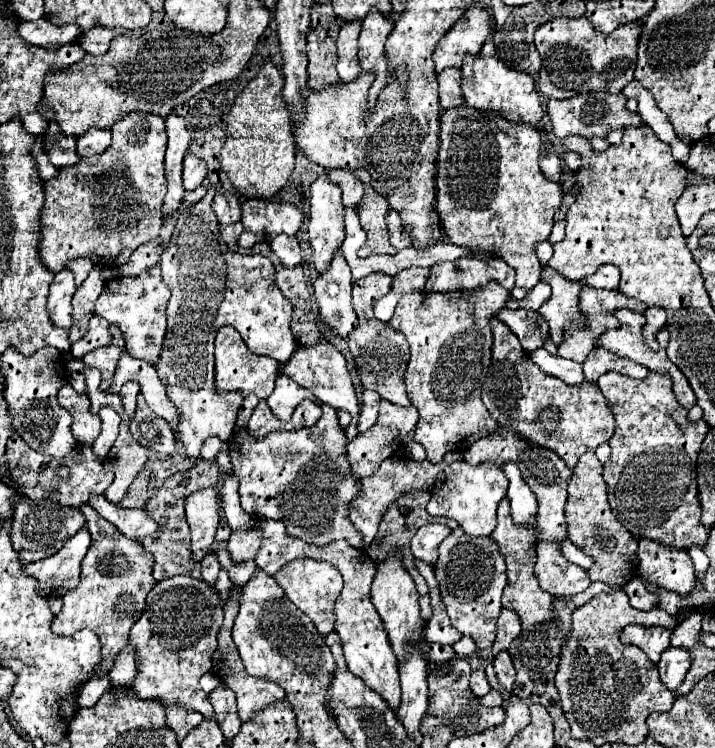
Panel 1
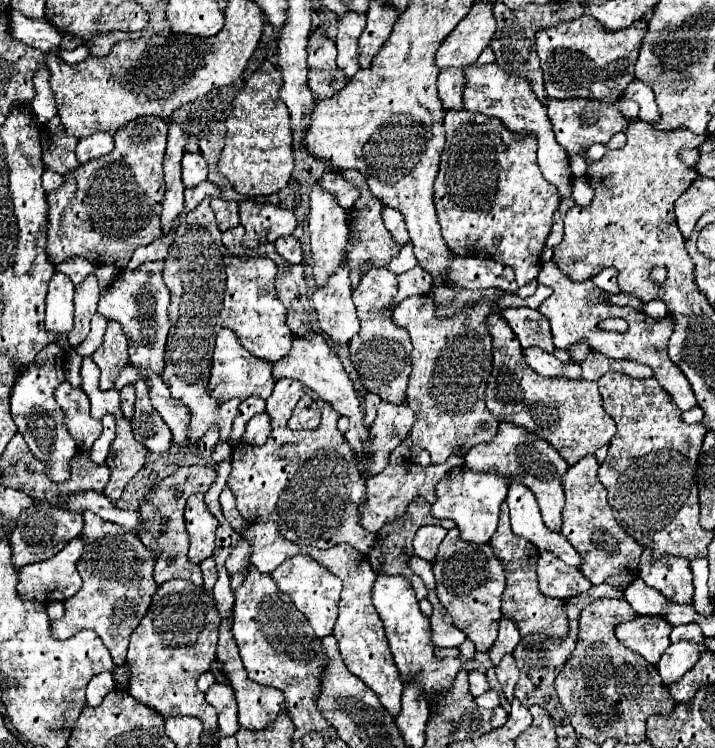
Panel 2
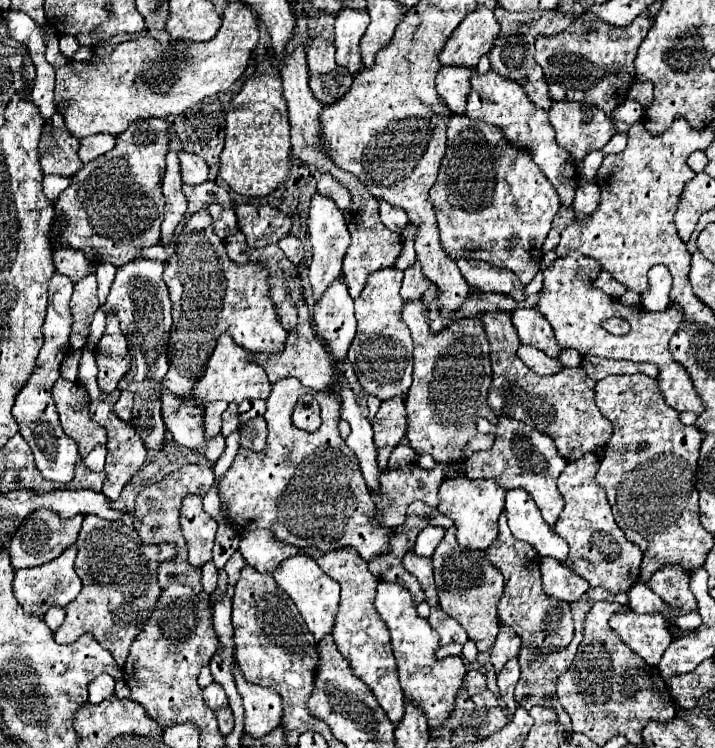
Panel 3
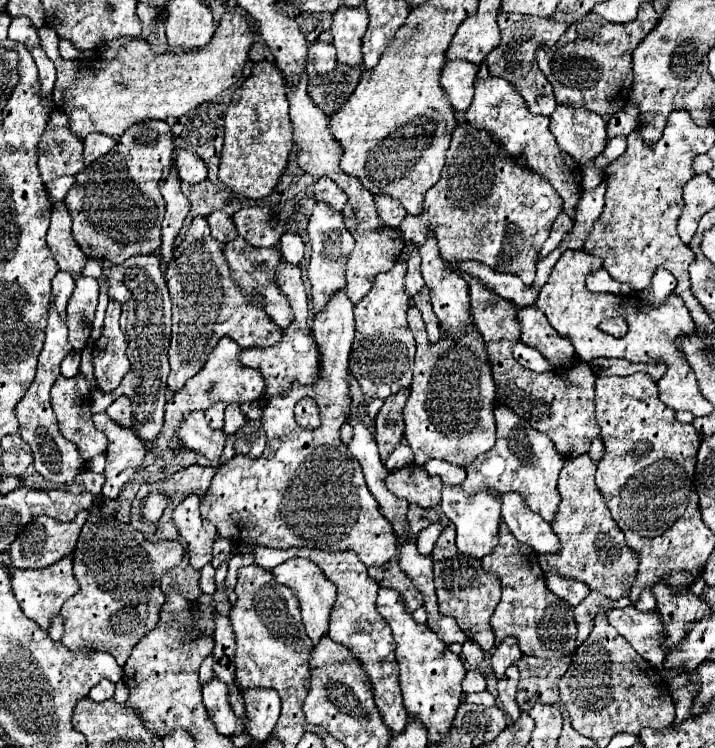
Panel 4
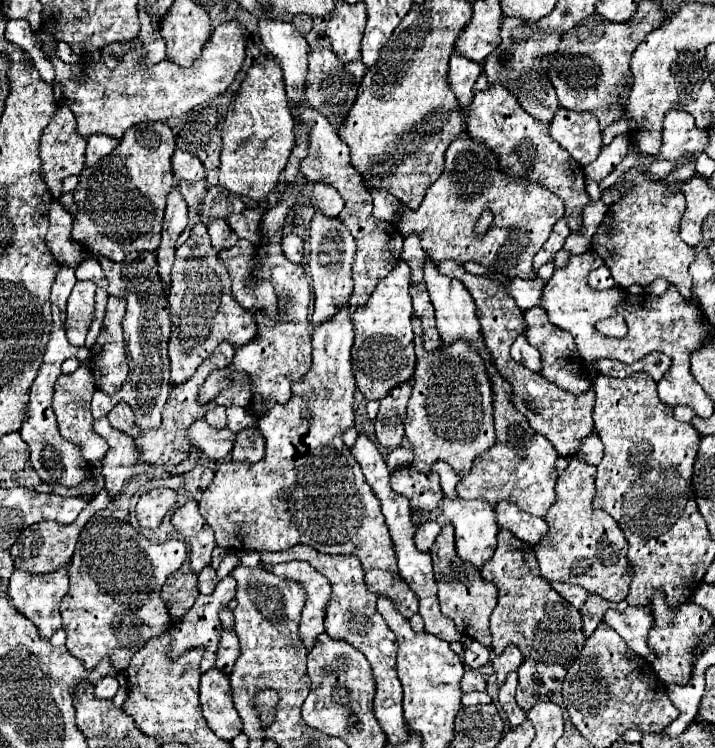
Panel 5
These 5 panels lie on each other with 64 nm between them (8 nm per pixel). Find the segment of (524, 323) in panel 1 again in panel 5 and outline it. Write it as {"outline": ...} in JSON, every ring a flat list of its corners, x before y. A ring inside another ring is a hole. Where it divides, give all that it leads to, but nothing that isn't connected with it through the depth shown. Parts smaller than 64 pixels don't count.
{"outline":[[536,306,524,312,524,320,526,320,526,338,532,346,536,346,542,354,542,370,540,374,544,378,548,378,550,382,558,384,560,388,572,392,572,394,584,394,586,390,590,390,590,380,588,380,588,368,584,364,584,360,580,360,578,352,576,352,576,344,572,340,570,332,564,332,562,328,556,328,552,322,548,322,548,316,544,312,544,308]]}

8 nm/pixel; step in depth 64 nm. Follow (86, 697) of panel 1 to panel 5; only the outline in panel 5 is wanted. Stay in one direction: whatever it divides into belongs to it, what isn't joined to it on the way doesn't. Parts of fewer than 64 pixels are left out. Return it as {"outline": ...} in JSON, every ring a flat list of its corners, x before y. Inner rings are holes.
{"outline":[[106,676,96,684,96,696,98,698,114,698,118,692,118,680,112,676]]}

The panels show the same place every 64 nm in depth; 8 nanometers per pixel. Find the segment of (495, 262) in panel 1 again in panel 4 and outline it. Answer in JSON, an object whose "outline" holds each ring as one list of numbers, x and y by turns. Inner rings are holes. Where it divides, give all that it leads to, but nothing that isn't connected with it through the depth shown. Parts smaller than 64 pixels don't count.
{"outline":[[460,262,458,264,460,270,480,278,488,288,496,290,496,294,500,294,502,298,508,298,512,300,518,308,524,308,524,306,532,306,536,302,536,296,538,296,538,290,532,288,532,286,526,286,518,276,514,274,500,274,500,272,494,272,492,268,488,268,486,264,480,264,480,262]]}

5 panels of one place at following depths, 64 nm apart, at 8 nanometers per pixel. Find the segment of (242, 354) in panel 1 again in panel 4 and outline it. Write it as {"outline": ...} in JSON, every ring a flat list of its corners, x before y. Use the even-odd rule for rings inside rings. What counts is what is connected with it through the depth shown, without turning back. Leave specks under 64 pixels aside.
{"outline":[[222,338,218,342,218,346,214,348,214,352,208,356,206,364,202,366,202,370,190,378,184,388,172,392,170,400,166,402,166,416,164,416,164,426,160,436,156,436,156,440,152,440,152,444,146,444,148,450,156,456,156,458,164,458,164,460,172,460,178,454,180,438,176,436,176,428,184,422,184,416,188,416,188,412,206,412,208,406,216,404,216,402,226,402,226,404,244,404,244,402,252,402,252,400,260,400,264,396,264,380,260,376,258,370,252,368,244,368,242,364,238,364,238,354,240,354,240,346,230,340,230,338]]}

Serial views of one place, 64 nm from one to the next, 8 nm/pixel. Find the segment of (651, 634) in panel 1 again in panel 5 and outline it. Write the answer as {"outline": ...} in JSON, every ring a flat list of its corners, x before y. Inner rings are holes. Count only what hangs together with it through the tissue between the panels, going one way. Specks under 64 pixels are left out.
{"outline":[[628,606,624,612,618,612,618,610,608,610,604,614,604,622,614,628,622,640,636,652,640,654,642,658,646,658,648,662,652,662,656,656,654,652,648,648,646,644,646,638,648,638,648,632,654,624,654,618,652,618,652,612,648,606,644,608,636,608,636,606]]}

